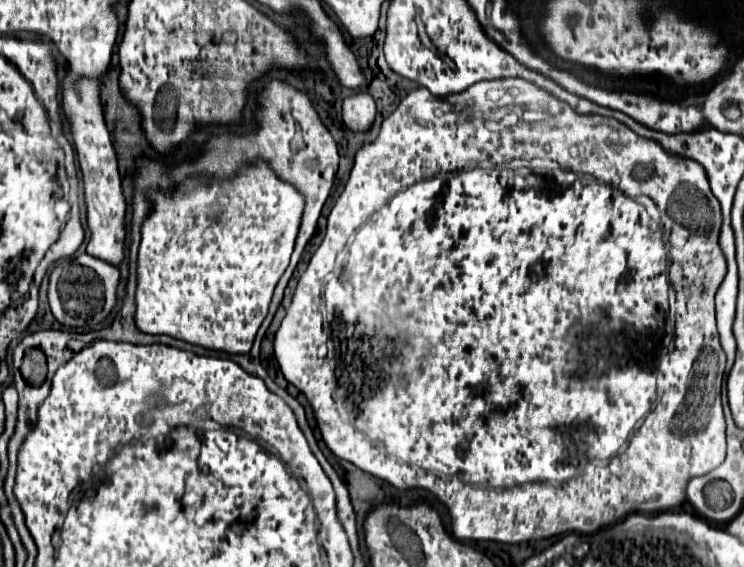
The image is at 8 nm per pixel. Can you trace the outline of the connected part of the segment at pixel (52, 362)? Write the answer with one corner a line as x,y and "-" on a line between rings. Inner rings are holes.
38,331
38,333
32,333
32,335
24,337
22,343
14,348
12,367
20,369
26,351
36,347
36,349
42,349
44,355
48,357
48,377
52,377
56,373
56,369
70,359
68,341
70,341
70,333
66,333
66,331

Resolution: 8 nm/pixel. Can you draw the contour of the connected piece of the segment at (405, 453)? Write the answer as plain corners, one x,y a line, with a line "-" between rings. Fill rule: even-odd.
522,79
482,81
472,85
466,93
458,93
458,97
444,99
418,87
410,91
396,111
384,119
376,141
364,145
356,153
344,193
334,203
328,217
326,237
300,277
292,305
274,337
274,353
284,379
304,393
312,405
318,429
328,449
362,471
392,483
396,489
428,489
450,511
452,533
456,539
524,543
562,533
590,535
632,513
656,513
678,507
686,499
688,481
716,469
725,460
726,421
720,403
720,385
726,355
718,341
714,313
714,295
726,277
726,259
718,245
720,223
720,203
710,193
704,169
696,165
696,161
662,153
662,147
656,141
636,137
634,131
620,121
598,115
578,115
570,105
-
544,133
550,133
550,137
544,139
-
554,133
564,137
554,141
-
636,165
648,165
652,169
648,179
638,181
632,175
-
640,195
652,197
660,211
664,233
670,235
669,279
674,291
670,295
669,311
668,257
662,231
648,217
646,209
632,199
-
675,293
676,301
672,298
-
666,313
675,316
674,349
667,357
660,355
-
329,339
330,361
334,361
334,365
327,362
326,343

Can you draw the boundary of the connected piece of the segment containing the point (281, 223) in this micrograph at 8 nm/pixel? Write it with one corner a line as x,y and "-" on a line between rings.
264,161
256,163
254,167
245,167
234,179
229,181
188,180
187,190
186,183
183,183
183,186
179,186
175,190
166,192
148,191
147,197
152,204
152,210
150,217
142,225
142,243
140,243
140,251
138,251
136,325
144,333
170,335
170,337
182,339
182,341
186,341
190,345
200,345
204,349
224,351
224,353
230,353
230,355
248,353
250,347
252,347
252,341
256,337
256,331
258,331
258,327
262,325
262,321
264,321
264,317
268,313
268,303
272,299
274,287
276,287
278,279
282,277
282,273
286,271
286,267
290,263
290,255
292,255
292,249
294,249
294,241
296,241
296,235
298,235
298,225
300,225
302,209
304,209
304,197
290,183
280,181
268,169
268,165

